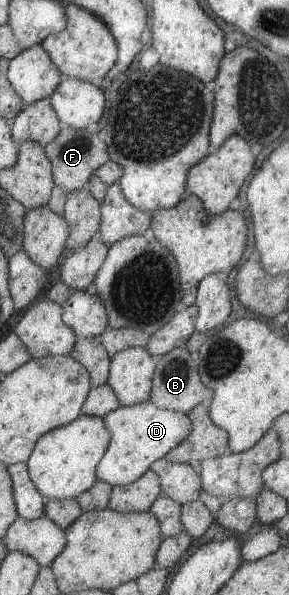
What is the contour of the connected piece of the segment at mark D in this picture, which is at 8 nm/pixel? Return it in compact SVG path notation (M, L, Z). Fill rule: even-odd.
M151 401L116 408L102 416L105 428L110 434L107 448L95 467L96 478L110 485L128 485L137 480L157 459L177 446L191 430L191 423L185 413L160 409Z

